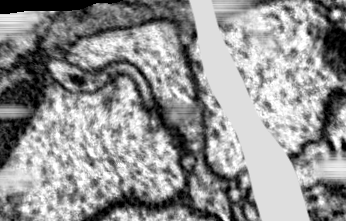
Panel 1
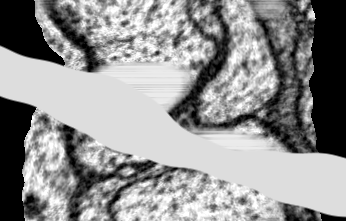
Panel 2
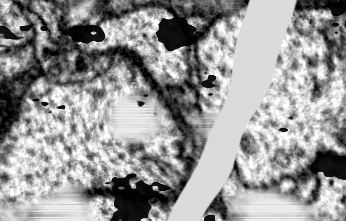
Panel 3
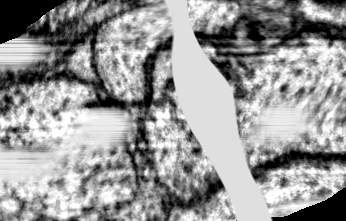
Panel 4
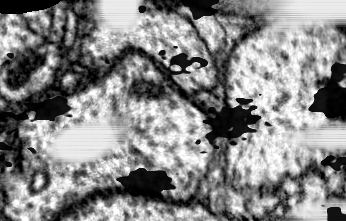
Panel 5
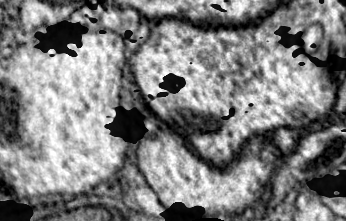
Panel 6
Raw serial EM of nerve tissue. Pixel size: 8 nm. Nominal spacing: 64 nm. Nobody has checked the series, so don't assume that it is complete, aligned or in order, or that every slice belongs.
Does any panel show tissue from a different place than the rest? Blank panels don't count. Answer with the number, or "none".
none

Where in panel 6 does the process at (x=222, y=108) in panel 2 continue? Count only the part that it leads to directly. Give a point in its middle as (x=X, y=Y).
(x=185, y=185)

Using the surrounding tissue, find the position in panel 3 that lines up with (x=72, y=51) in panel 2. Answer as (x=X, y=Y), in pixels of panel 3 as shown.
(x=100, y=208)

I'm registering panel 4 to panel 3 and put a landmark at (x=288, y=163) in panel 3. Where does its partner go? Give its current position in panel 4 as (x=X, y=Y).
(x=78, y=200)

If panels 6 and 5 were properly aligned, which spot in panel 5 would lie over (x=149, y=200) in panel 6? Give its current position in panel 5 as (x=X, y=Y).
(x=202, y=24)

